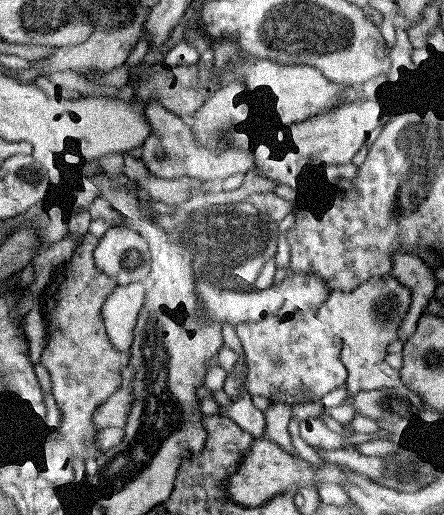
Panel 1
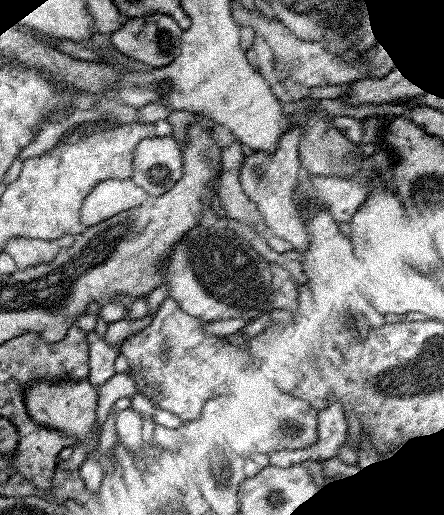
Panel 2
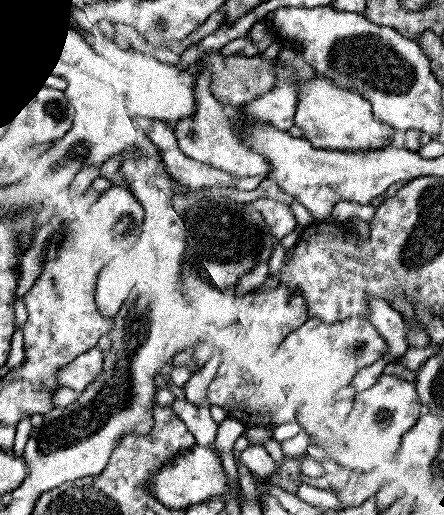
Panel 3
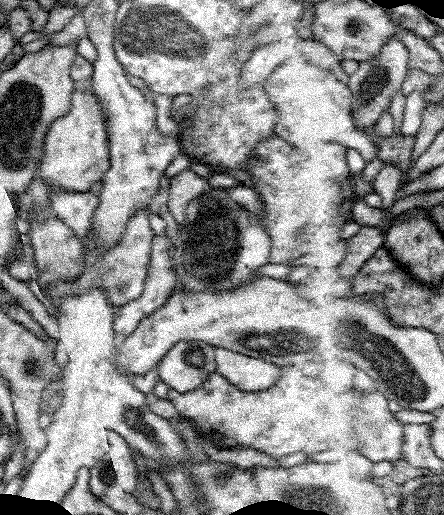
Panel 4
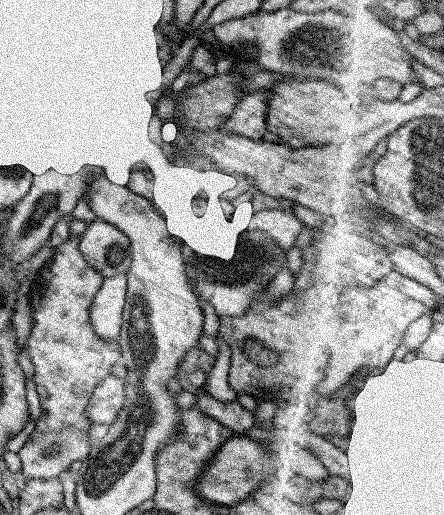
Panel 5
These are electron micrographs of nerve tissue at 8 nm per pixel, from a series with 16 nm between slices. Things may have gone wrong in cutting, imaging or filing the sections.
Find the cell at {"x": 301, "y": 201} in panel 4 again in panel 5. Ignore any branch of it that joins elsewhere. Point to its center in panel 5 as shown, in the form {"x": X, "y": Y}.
{"x": 300, "y": 329}

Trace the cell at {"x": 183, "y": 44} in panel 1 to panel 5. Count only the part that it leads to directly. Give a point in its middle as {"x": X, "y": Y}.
{"x": 190, "y": 78}

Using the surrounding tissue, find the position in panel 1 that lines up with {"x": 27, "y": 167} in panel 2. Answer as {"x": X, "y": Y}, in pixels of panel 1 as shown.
{"x": 47, "y": 360}

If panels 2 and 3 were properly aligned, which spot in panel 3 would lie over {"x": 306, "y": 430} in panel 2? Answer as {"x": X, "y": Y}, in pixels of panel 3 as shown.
{"x": 370, "y": 342}

